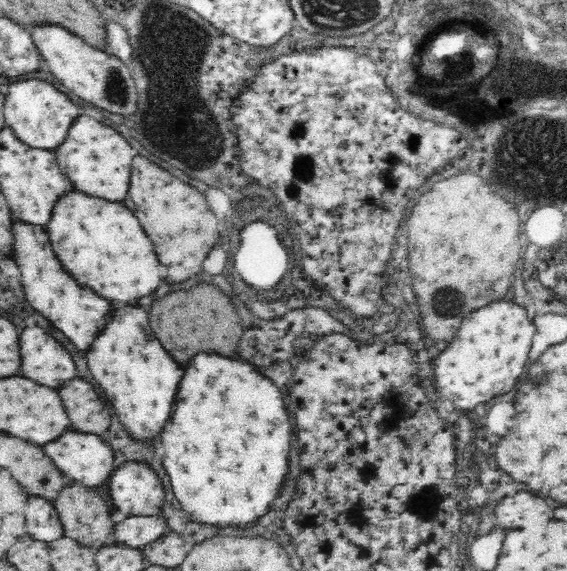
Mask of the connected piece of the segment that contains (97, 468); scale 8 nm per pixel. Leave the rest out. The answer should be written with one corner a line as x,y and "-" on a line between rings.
65,432
61,438
57,438
55,442
49,442
43,446
45,454
55,462
55,466
61,470
61,474
77,480
81,486
87,488
96,488
101,486
103,482
109,480
111,472
115,470
115,462
113,462
113,452
111,448
101,442
97,436
93,434
79,434
79,432

